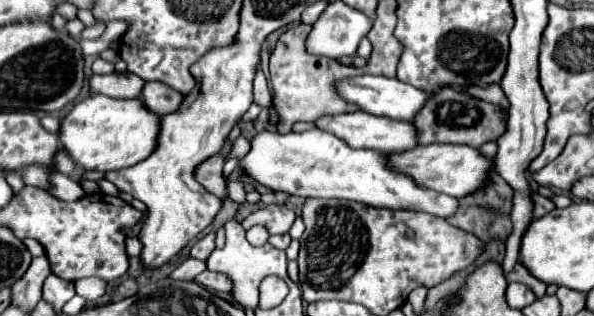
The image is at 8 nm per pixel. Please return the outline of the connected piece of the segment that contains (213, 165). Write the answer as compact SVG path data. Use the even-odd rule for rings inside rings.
M216 154L214 158L208 158L206 162L202 162L202 166L198 166L198 170L194 172L194 176L198 178L198 184L202 184L210 194L218 196L218 198L226 198L226 180L222 178L222 166L224 166L224 158L220 154Z

